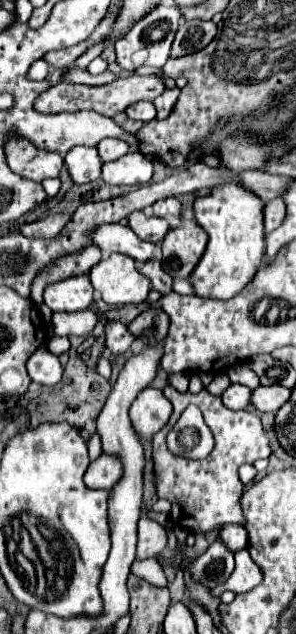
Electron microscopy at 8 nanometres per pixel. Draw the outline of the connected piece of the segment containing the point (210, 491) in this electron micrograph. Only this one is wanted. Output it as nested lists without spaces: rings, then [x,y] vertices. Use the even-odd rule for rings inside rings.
[[[165,387],[163,393],[171,401],[173,413],[171,413],[167,425],[161,431],[157,431],[151,439],[151,443],[153,443],[153,477],[155,477],[157,495],[163,499],[169,499],[173,505],[171,513],[169,513],[171,521],[189,531],[211,531],[211,529],[221,529],[223,525],[229,525],[229,523],[243,525],[243,515],[241,515],[241,507],[239,507],[243,483],[239,479],[239,467],[243,463],[253,463],[255,459],[271,455],[269,441],[263,433],[259,417],[251,411],[227,409],[221,403],[221,397],[209,395],[205,389],[199,391],[197,395],[193,395],[193,393],[179,393],[173,387]],[[191,403],[201,409],[205,423],[209,425],[209,429],[213,431],[213,437],[215,437],[213,451],[209,453],[209,457],[205,457],[201,461],[189,461],[185,457],[175,457],[165,445],[165,437],[167,437],[169,429],[175,425],[175,421],[185,411],[185,407]]]

